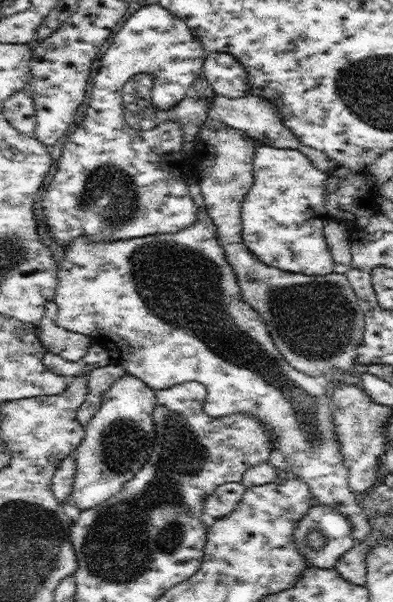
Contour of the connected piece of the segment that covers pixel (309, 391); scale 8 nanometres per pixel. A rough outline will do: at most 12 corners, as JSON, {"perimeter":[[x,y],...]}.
{"perimeter":[[194,174],[196,222],[78,236],[56,324],[154,392],[266,426],[268,464],[372,526],[328,378],[280,356]]}

